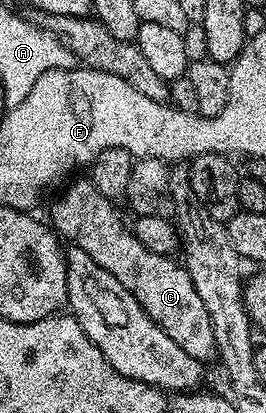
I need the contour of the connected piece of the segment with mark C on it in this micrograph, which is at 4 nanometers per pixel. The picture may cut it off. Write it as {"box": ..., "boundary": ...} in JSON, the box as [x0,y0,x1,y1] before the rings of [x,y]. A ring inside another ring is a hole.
{"box":[50,178,217,362],"boundary":[[[90,178],[74,180],[52,202],[50,227],[68,245],[85,250],[85,254],[89,254],[89,258],[93,258],[101,270],[109,270],[109,274],[113,274],[113,278],[117,278],[117,282],[121,282],[121,286],[125,286],[125,290],[129,290],[129,294],[141,302],[145,314],[149,314],[149,318],[153,318],[153,322],[157,322],[157,326],[161,326],[161,330],[165,330],[165,334],[169,334],[169,338],[173,338],[181,350],[200,362],[214,357],[217,351],[213,322],[186,267],[182,263],[174,264],[176,261],[172,257],[153,254],[153,250],[146,248],[135,237],[134,231],[127,229],[126,232],[118,210],[111,205],[114,204],[112,197],[101,194]]]}

